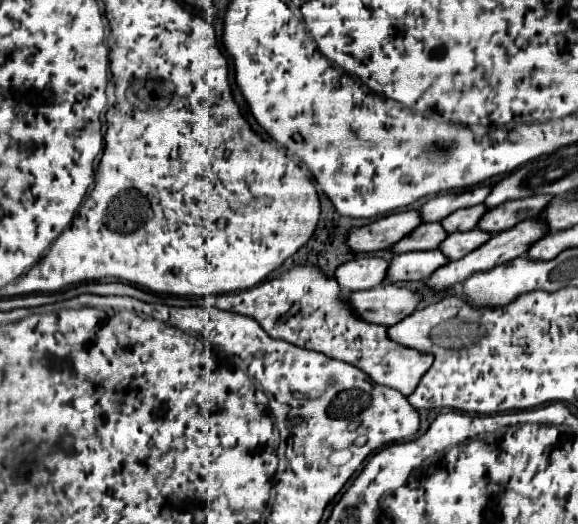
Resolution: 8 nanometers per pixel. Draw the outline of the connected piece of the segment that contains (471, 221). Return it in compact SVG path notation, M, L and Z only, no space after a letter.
M478 204L478 206L472 206L472 208L462 208L462 210L456 210L454 214L448 214L448 218L444 218L440 224L442 224L442 228L448 234L472 230L472 228L476 228L478 218L484 212L486 212L486 206L484 204Z

